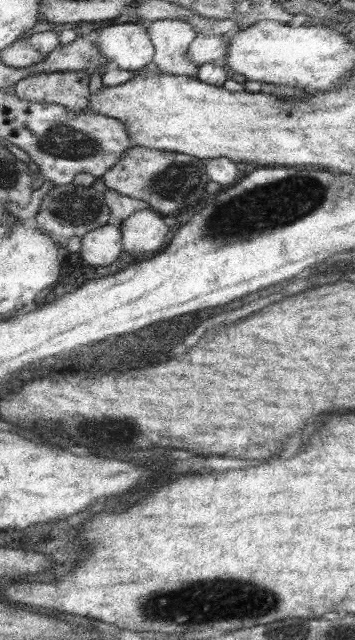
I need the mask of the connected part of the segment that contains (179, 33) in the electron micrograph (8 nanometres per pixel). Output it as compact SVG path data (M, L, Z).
M179 19L156 20L145 23L145 31L153 45L151 62L160 73L196 76L198 65L185 57L185 51L196 35L188 23Z

